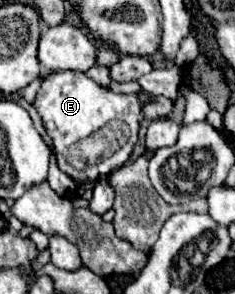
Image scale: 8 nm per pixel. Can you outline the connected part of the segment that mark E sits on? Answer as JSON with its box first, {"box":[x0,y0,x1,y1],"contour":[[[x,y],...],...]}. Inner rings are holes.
{"box":[33,71,141,183],"contour":[[[55,71],[55,73],[49,73],[39,91],[37,91],[37,97],[33,101],[33,107],[37,109],[41,121],[43,121],[43,127],[47,131],[47,135],[51,137],[53,141],[53,151],[55,151],[55,157],[57,157],[57,165],[63,173],[67,173],[75,183],[85,183],[85,181],[95,181],[99,179],[101,175],[109,175],[113,169],[119,169],[131,155],[133,151],[133,145],[137,143],[137,131],[139,131],[139,119],[141,119],[141,105],[139,105],[139,99],[135,93],[131,95],[121,95],[121,93],[113,93],[111,89],[105,89],[101,85],[97,85],[95,81],[87,79],[83,73],[79,71]],[[113,119],[119,119],[123,123],[129,125],[131,129],[131,137],[129,141],[119,147],[113,155],[105,157],[103,161],[99,161],[97,165],[93,167],[87,167],[83,171],[77,171],[73,169],[65,155],[67,155],[67,149],[93,135],[97,129],[101,129],[107,121],[113,121]]]}

